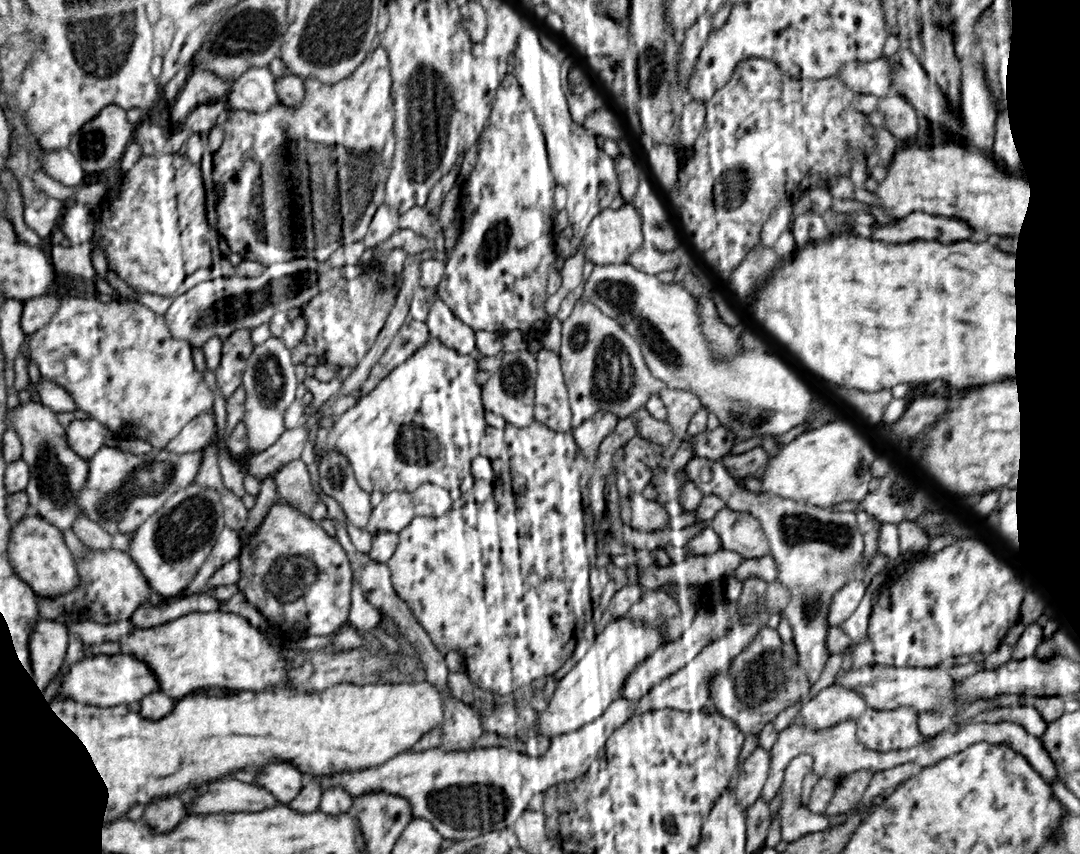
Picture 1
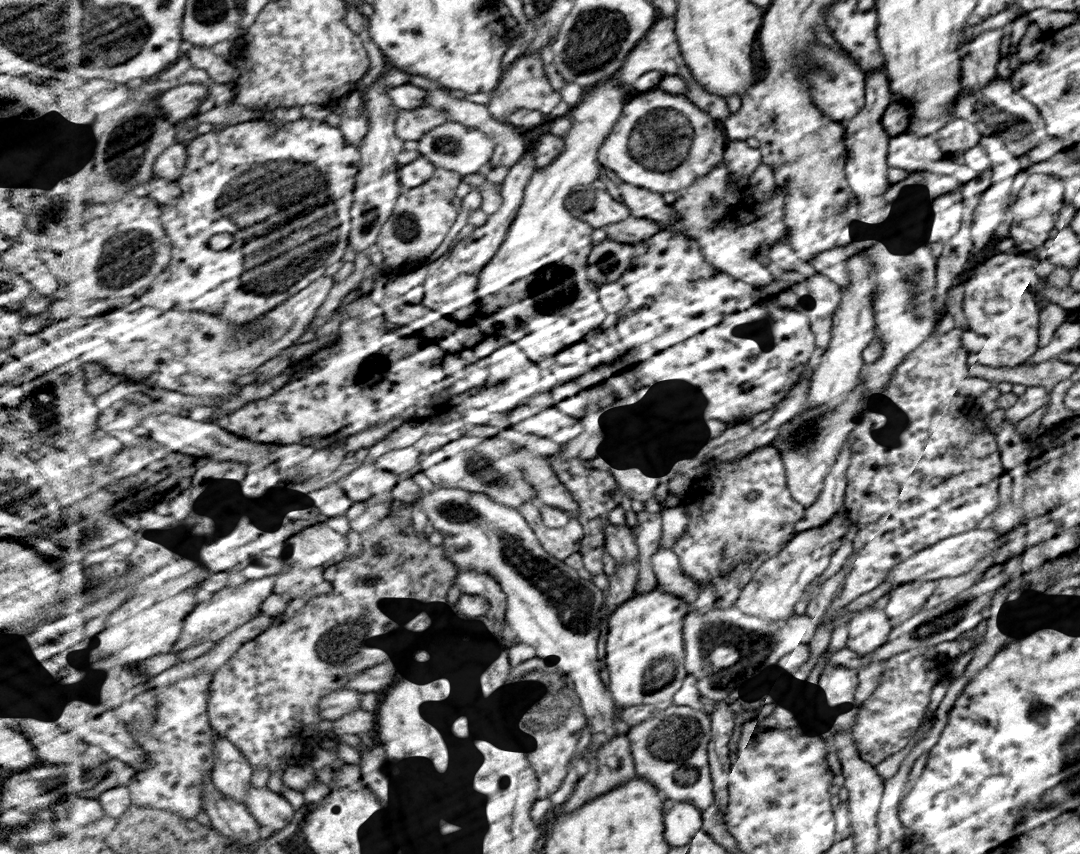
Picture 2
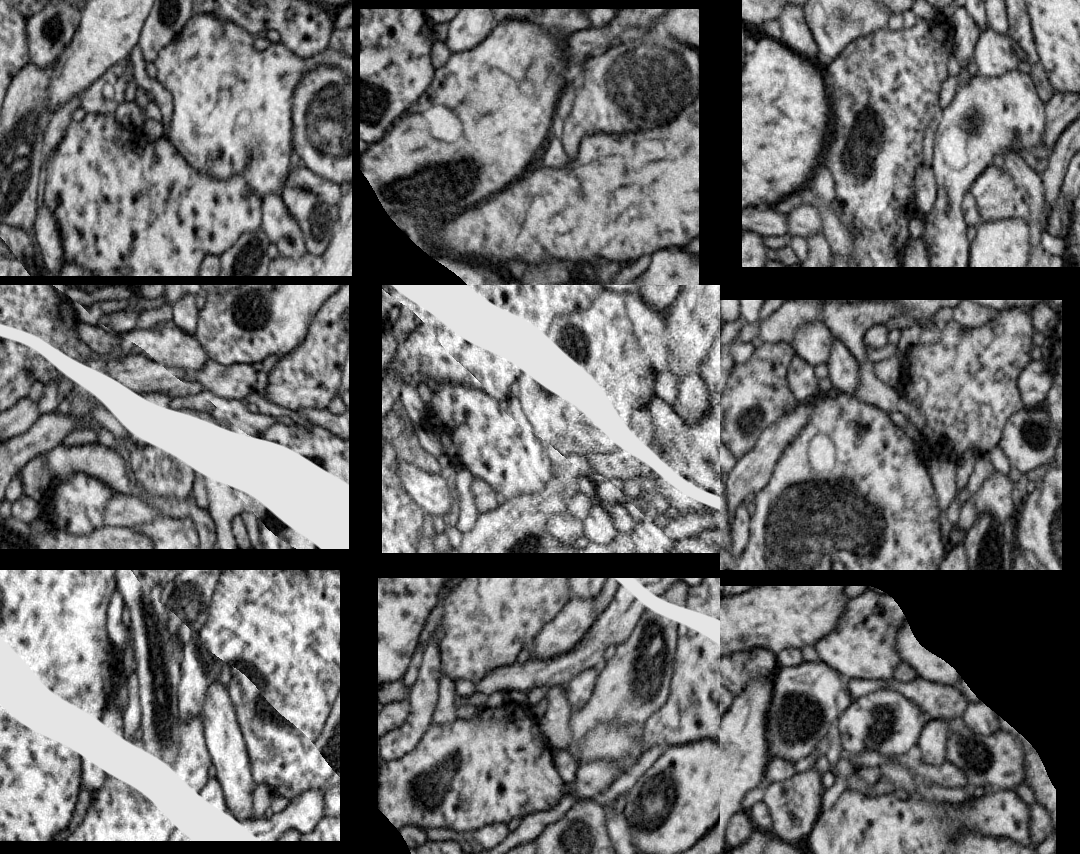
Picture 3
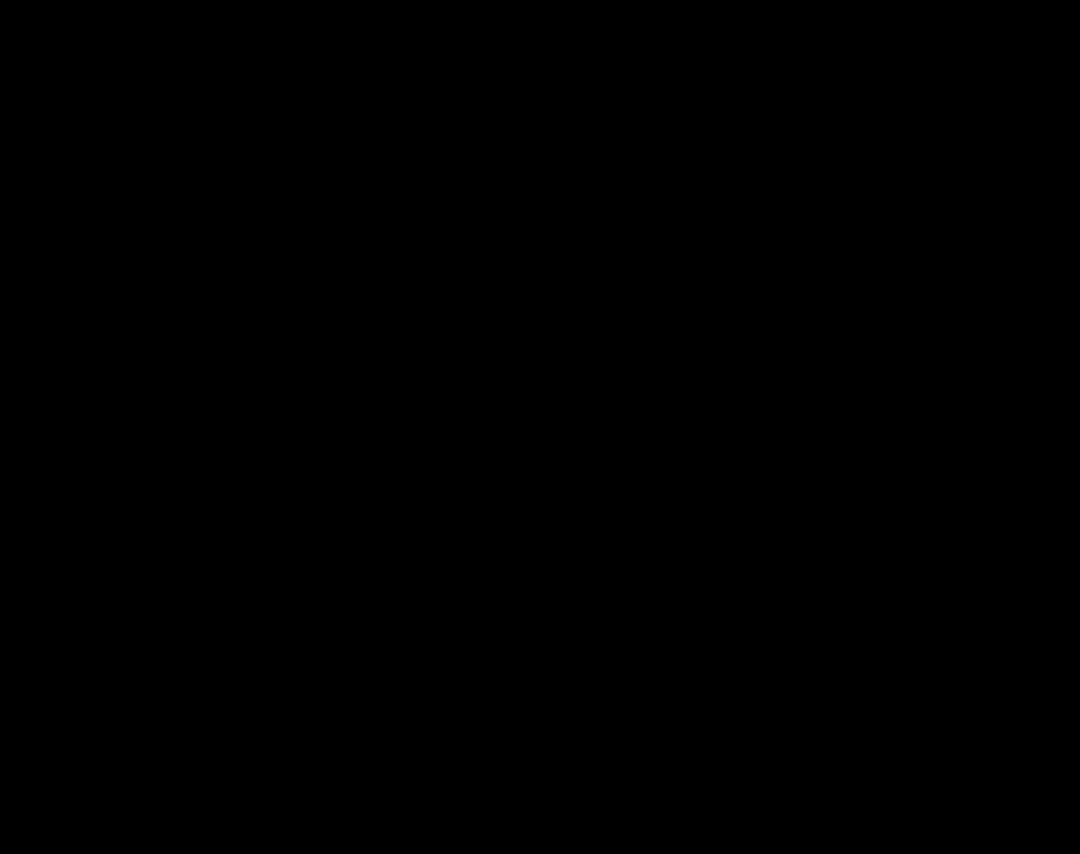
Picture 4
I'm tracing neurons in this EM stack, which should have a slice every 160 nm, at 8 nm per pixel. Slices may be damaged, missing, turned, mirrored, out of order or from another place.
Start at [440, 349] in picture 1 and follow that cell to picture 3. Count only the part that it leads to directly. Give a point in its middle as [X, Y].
[269, 315]

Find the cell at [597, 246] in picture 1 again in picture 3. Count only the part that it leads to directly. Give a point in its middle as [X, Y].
[994, 56]

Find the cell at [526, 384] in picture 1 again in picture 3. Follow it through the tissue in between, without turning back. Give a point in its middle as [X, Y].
[236, 382]

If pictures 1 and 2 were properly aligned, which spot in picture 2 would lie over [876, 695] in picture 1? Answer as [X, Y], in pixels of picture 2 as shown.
[856, 718]

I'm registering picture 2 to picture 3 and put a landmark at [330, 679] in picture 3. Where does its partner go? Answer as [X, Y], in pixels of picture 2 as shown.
[871, 418]

